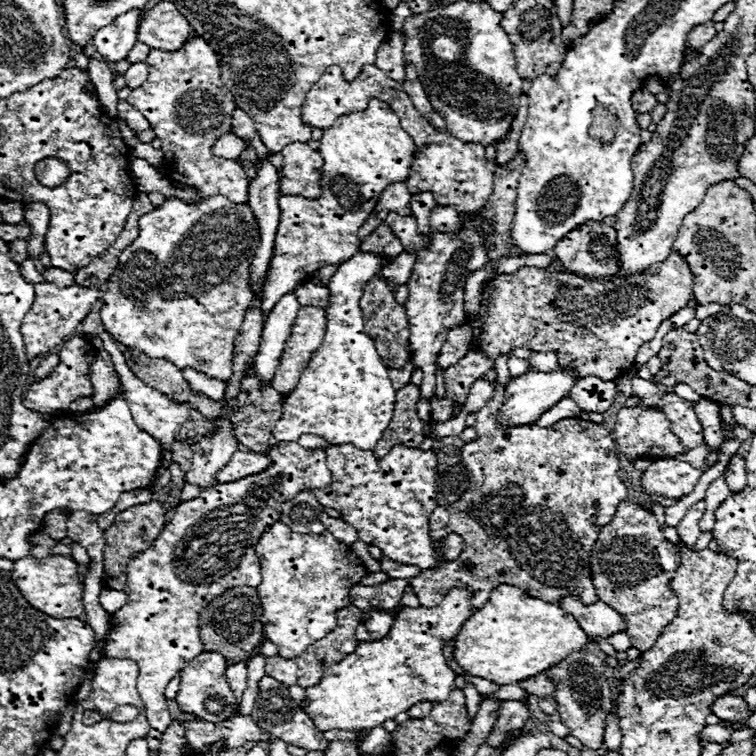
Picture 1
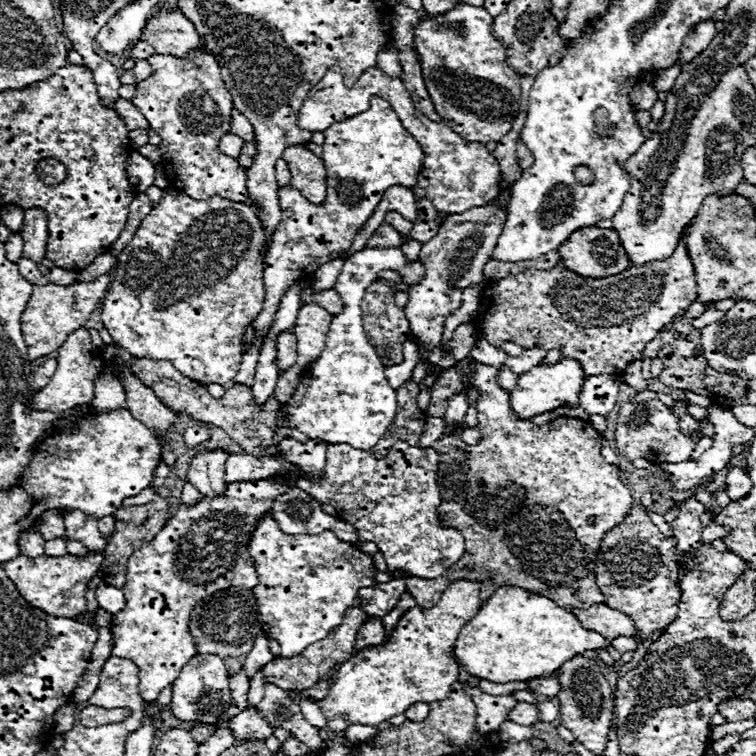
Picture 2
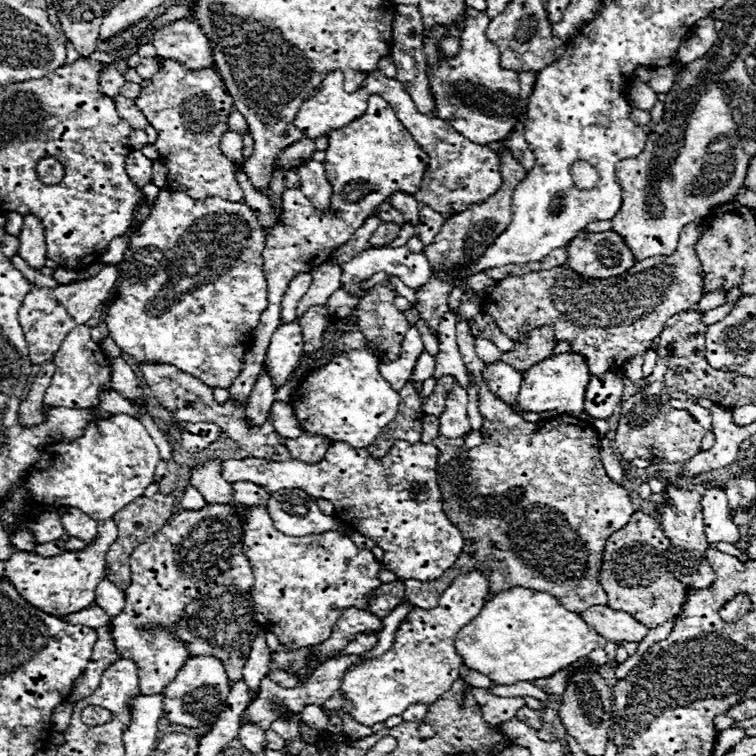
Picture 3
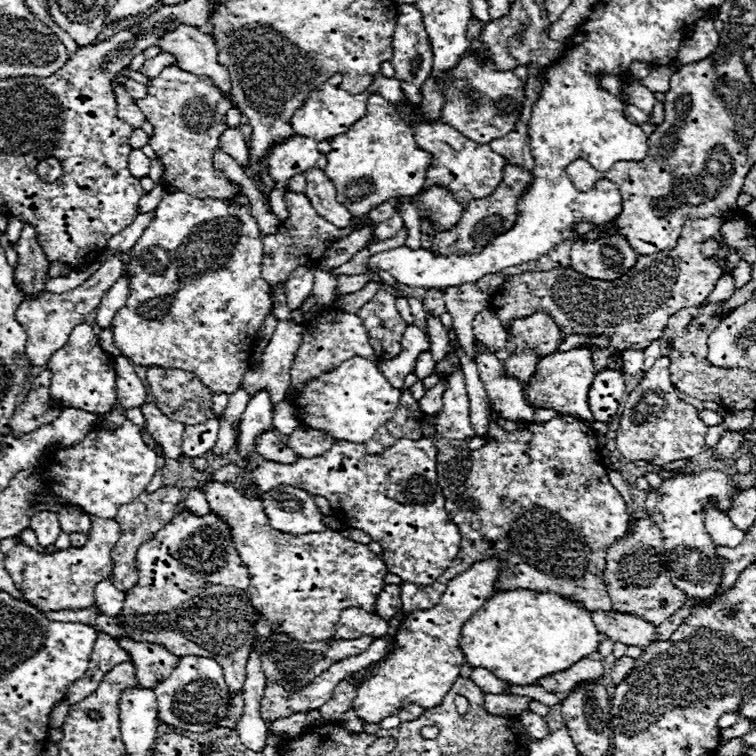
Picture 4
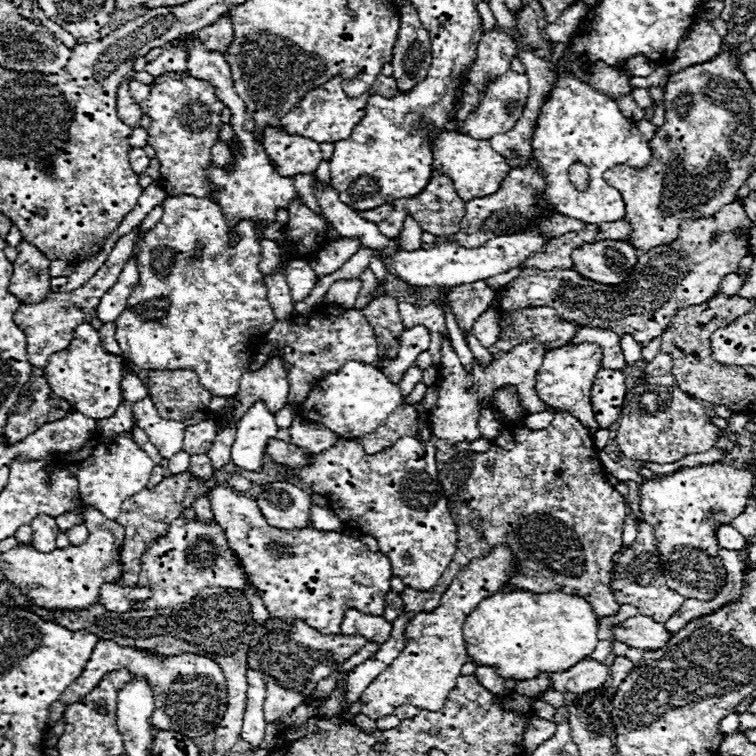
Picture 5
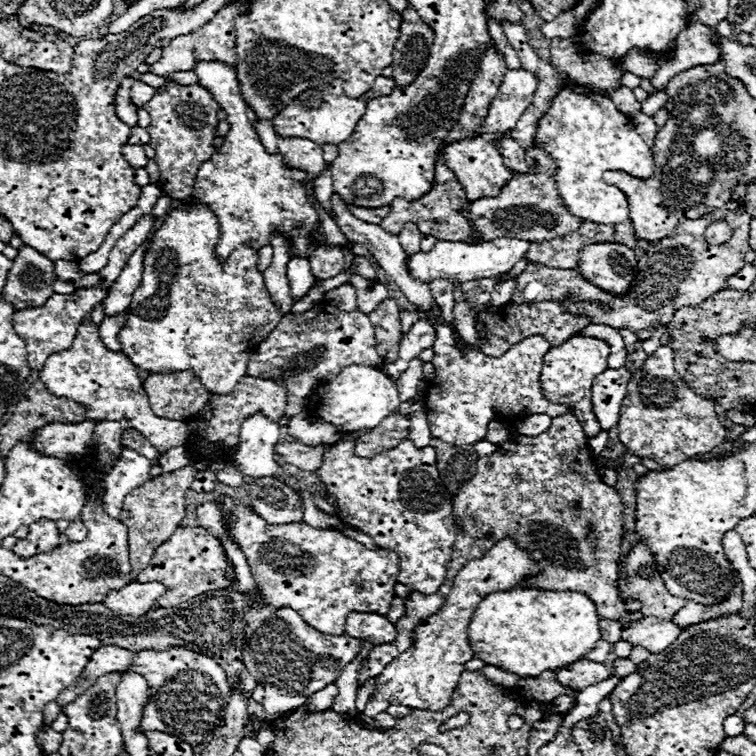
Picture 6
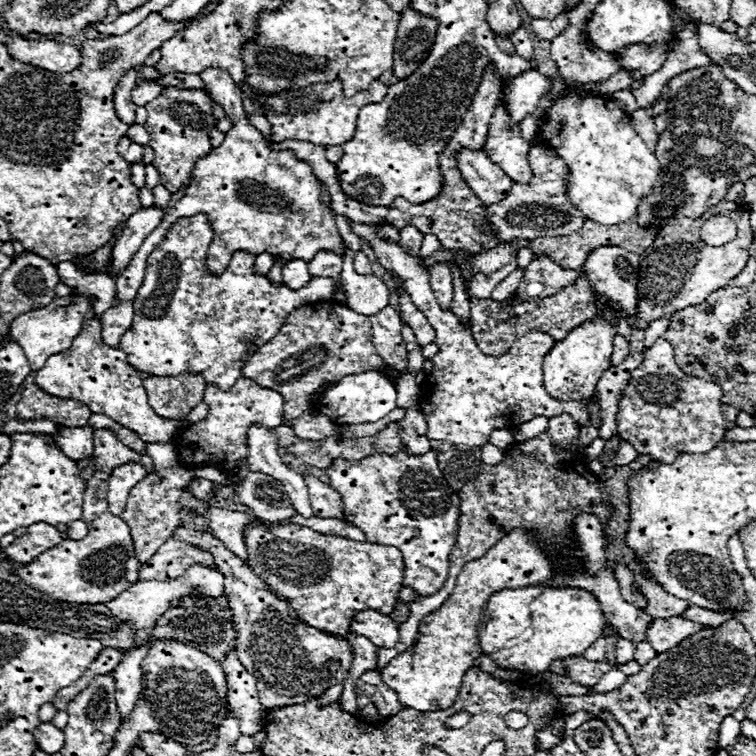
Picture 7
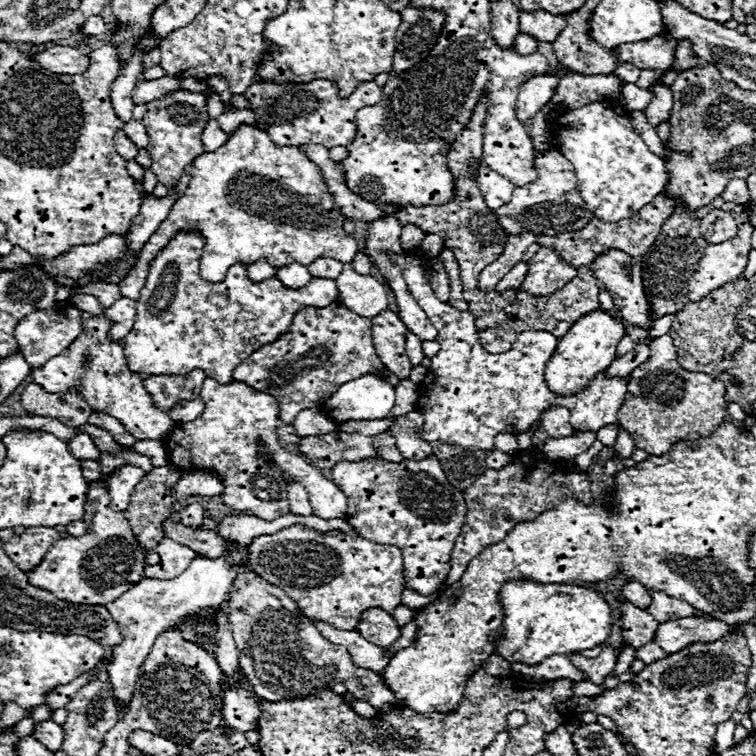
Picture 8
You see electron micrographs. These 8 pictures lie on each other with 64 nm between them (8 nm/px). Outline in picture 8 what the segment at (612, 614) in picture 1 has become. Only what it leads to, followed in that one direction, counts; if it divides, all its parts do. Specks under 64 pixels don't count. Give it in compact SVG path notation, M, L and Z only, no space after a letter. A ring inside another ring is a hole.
M682 618L662 622L660 630L656 632L656 644L668 654L676 654L688 644L716 642L732 632L734 626L728 626L714 618Z

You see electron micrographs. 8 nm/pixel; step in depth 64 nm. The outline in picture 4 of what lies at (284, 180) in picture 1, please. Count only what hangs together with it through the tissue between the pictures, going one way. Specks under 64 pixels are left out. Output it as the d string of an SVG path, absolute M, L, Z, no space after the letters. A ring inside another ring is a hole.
M312 168L304 172L306 176L306 196L310 198L312 206L320 216L324 216L328 222L332 222L336 228L348 228L352 226L352 214L336 202L336 188L326 178L326 174L320 168Z

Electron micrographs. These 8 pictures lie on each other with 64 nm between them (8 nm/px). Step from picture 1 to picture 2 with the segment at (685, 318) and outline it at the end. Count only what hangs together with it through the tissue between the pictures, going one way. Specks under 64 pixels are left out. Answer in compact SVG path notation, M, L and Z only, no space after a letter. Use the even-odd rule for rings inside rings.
M696 300L696 302L694 302L682 316L678 316L678 318L698 318L698 316L702 316L702 314L706 312L708 304L716 304L716 302L700 302L700 300Z

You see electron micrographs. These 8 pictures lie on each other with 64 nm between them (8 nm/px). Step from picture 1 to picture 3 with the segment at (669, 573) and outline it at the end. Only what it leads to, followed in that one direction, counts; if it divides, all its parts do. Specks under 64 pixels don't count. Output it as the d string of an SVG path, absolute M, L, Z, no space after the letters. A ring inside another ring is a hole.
M634 512L624 530L608 538L602 558L600 584L608 594L608 606L612 610L624 610L648 628L664 624L668 618L680 614L686 602L686 590L668 570L670 542L664 536L660 524L642 512Z

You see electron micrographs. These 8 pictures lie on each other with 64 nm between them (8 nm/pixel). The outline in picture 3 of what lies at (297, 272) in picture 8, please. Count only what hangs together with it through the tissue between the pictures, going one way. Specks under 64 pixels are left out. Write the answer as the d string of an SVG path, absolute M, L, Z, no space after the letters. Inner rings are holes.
M298 272L292 282L286 288L286 294L282 298L282 322L292 322L296 320L296 306L300 298L306 294L306 290L312 284L312 274L310 272Z

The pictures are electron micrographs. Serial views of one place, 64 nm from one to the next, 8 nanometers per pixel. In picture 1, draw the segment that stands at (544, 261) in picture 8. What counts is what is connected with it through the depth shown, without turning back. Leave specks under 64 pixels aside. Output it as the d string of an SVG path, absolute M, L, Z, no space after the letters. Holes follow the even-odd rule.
M672 252L664 262L652 264L644 272L628 274L626 278L618 274L612 278L594 280L594 278L582 278L568 270L550 272L550 270L536 270L536 268L524 268L518 270L516 274L494 278L482 290L482 304L478 312L466 318L468 326L474 330L472 346L462 360L446 368L444 372L446 390L442 398L446 398L448 402L464 402L470 386L480 378L480 374L486 374L490 368L494 368L490 356L498 356L498 354L510 356L512 346L516 348L524 346L528 350L538 350L538 352L552 350L558 354L558 364L576 366L576 370L580 370L580 378L598 376L598 378L614 380L620 374L624 374L630 366L634 366L638 348L654 338L658 326L694 298L692 286L694 286L694 276L686 260L678 252Z

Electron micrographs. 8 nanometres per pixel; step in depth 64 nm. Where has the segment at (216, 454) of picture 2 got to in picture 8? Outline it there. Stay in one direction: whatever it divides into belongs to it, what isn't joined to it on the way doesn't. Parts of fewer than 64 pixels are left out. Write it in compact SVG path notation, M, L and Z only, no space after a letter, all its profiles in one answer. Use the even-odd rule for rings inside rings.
M294 524L272 536L254 538L250 548L250 566L258 576L282 588L300 606L300 612L306 618L324 620L338 630L356 630L362 612L368 608L382 608L392 614L400 606L400 594L404 590L400 548L378 544L362 536L350 536L340 530L318 532L302 524Z

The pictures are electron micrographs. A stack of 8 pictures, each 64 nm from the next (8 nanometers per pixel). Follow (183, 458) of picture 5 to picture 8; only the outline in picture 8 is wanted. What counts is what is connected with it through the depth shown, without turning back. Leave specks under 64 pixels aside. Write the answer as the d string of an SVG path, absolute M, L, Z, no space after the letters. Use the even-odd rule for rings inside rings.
M138 440L136 444L130 446L132 452L136 454L144 454L150 458L152 466L168 466L168 456L166 456L166 448L164 444L158 440L158 442L152 442L152 440Z

